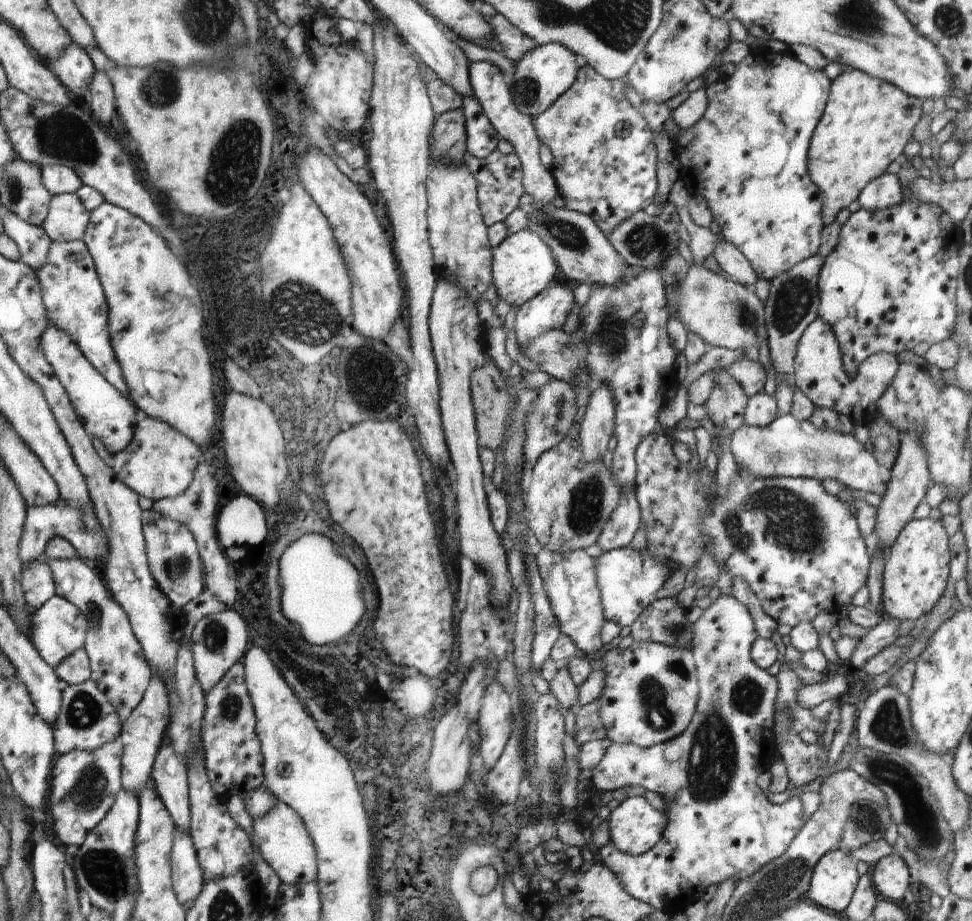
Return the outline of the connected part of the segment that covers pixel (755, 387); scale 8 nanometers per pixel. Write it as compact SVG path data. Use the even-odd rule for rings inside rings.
M746 352L744 353L744 357L732 363L727 371L731 377L736 379L746 396L750 398L763 391L766 383L766 369L759 361L748 359Z

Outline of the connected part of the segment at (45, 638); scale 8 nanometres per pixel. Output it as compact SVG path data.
M54 595L30 614L28 632L33 645L41 656L56 669L56 666L64 662L67 656L74 654L79 648L83 648L89 624L90 621L77 606L74 606L65 597Z

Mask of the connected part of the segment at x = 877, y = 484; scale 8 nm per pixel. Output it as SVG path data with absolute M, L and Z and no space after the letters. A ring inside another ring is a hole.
M790 413L778 415L765 427L742 425L731 434L731 451L738 466L746 468L755 477L806 477L816 480L835 478L850 490L875 492L883 496L887 489L887 481L880 474L880 466L874 453L864 449L864 444L854 438L853 434L845 435L836 431L814 427L810 421L799 421Z

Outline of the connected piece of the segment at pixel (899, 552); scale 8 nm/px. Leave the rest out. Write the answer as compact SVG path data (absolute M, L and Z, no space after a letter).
M933 518L915 520L912 519L900 531L898 540L889 548L885 556L883 570L883 591L881 613L890 619L918 620L920 616L928 614L936 603L941 599L947 587L949 577L949 562L951 552L948 550L949 537L942 525L941 519L936 521Z

